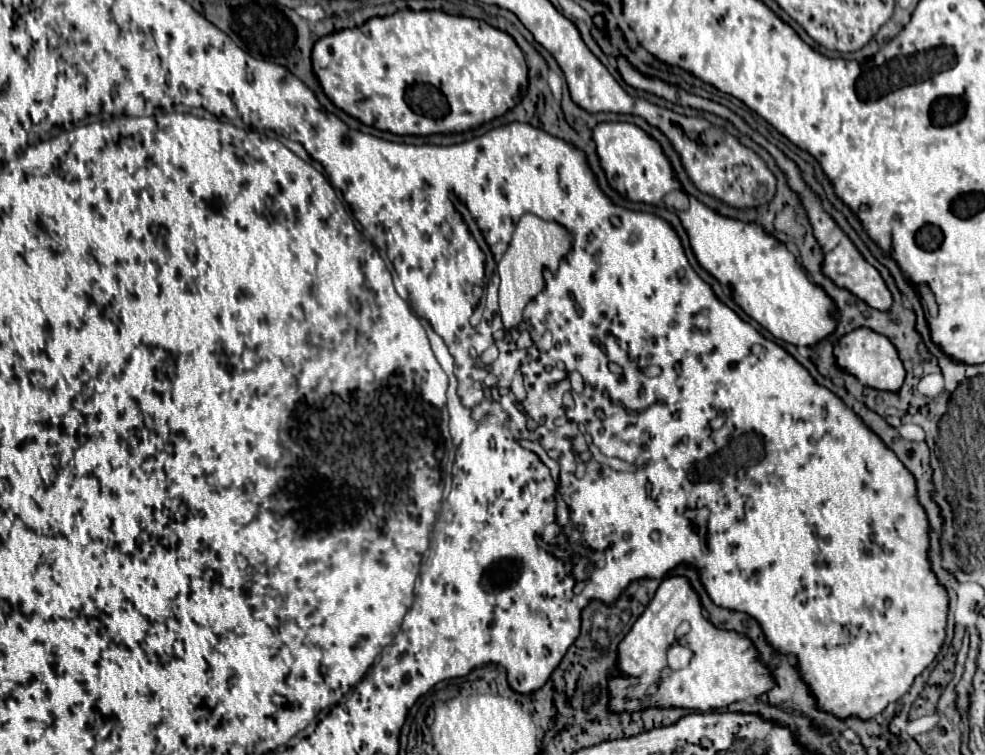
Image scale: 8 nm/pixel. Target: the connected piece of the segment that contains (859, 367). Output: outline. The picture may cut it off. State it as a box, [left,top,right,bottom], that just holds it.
[833,327,905,391]

